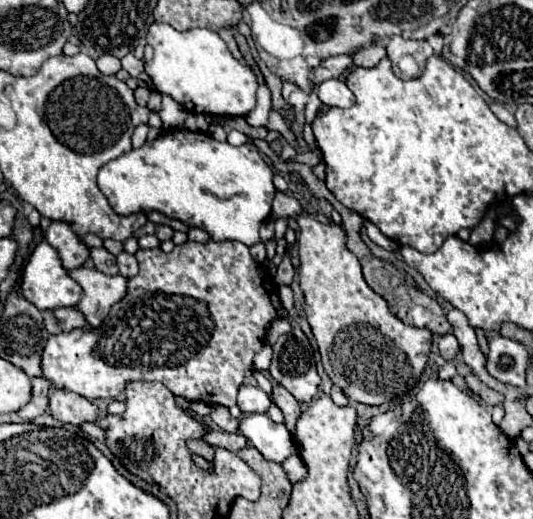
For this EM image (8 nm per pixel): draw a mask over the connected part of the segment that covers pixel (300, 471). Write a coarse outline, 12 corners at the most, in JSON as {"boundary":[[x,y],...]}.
{"boundary":[[300,456],[282,462],[292,484],[306,478],[306,466]]}

